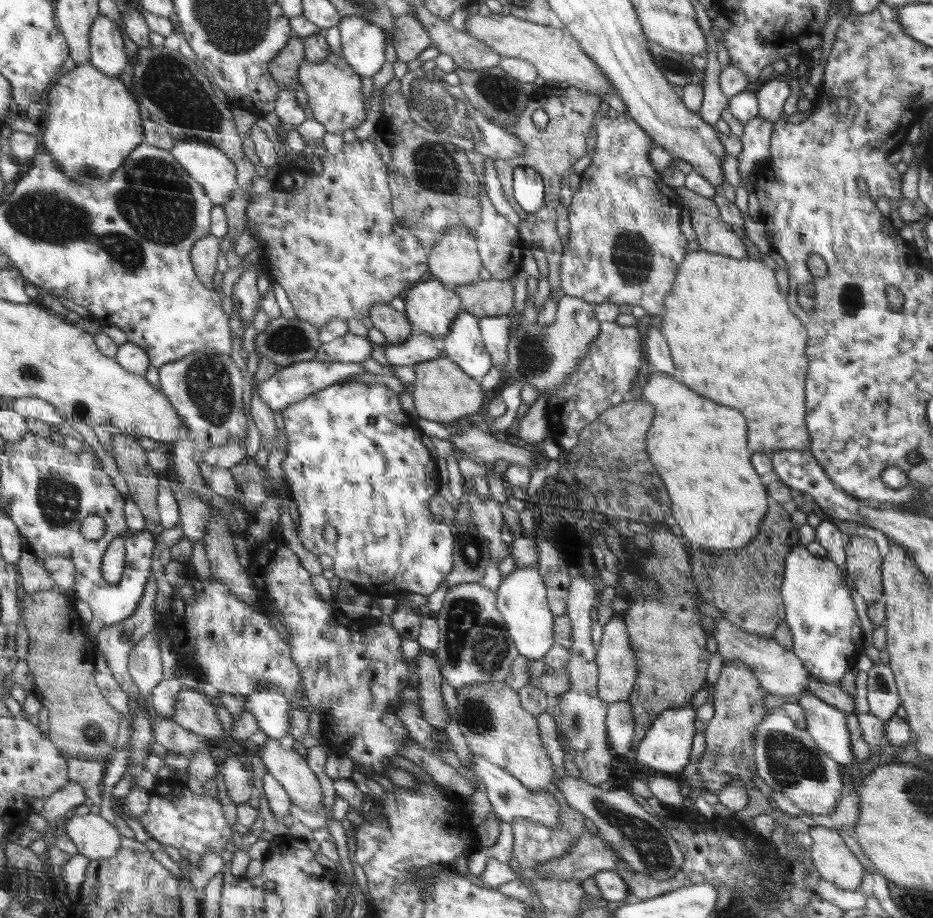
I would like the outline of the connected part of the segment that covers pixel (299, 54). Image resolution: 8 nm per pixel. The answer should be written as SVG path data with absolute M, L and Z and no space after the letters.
M294 35L269 62L268 71L280 90L295 91L299 87L298 70L304 59L303 39Z

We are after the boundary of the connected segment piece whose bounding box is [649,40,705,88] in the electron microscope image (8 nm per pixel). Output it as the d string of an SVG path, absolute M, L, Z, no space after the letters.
M649 40L649 51L672 86L703 85L705 72L697 71L691 61L684 60L683 53L664 48L652 40Z

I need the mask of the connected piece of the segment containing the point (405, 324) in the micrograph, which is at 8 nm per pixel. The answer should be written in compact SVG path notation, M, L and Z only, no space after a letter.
M376 303L369 312L373 327L378 328L386 338L386 345L404 342L412 335L412 324L400 311L388 306L388 303Z

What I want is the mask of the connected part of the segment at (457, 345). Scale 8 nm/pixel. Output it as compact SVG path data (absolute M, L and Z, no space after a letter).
M464 310L459 312L458 318L451 324L451 331L440 339L441 348L446 352L448 359L455 361L468 376L475 376L478 382L490 370L491 356L487 352L483 341L480 318Z

